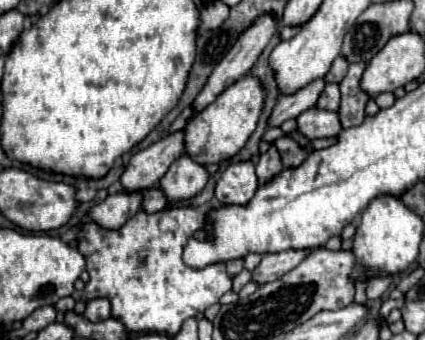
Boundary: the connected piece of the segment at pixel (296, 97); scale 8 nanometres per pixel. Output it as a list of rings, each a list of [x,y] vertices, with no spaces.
[[[316,79],[292,95],[280,95],[278,103],[270,115],[270,127],[278,127],[286,119],[298,117],[302,111],[314,107],[322,89],[324,89],[324,79]]]

